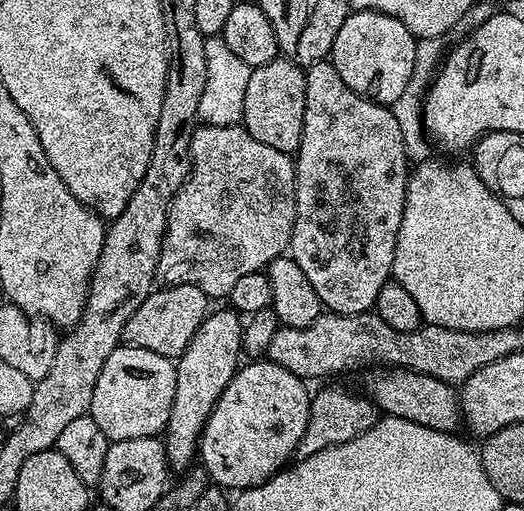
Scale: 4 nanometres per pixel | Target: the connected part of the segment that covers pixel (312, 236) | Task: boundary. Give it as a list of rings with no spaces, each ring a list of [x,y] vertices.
[[[330,59],[319,60],[305,69],[303,133],[295,161],[295,221],[289,255],[317,290],[317,298],[327,312],[342,316],[374,309],[377,294],[392,279],[391,267],[405,210],[409,159],[405,140],[391,110],[374,104],[341,82],[341,74]]]

